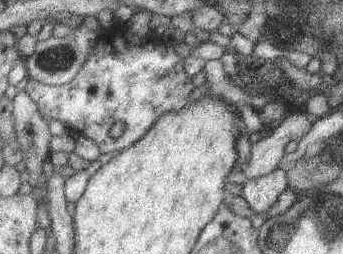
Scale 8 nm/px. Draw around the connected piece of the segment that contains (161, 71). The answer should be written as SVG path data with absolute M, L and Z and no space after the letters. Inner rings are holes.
M113 22L107 30L99 30L99 37L92 44L90 53L86 56L78 73L68 83L48 86L29 79L23 91L37 105L40 115L46 121L57 119L71 133L91 139L97 145L100 154L117 153L132 146L162 114L177 112L189 105L188 94L194 89L194 85L191 78L184 72L183 58L173 51L173 45L174 43L169 43L168 39L163 39L152 31L138 38L128 30L127 24ZM117 121L124 123L124 131L118 139L112 139L108 131L112 123Z

